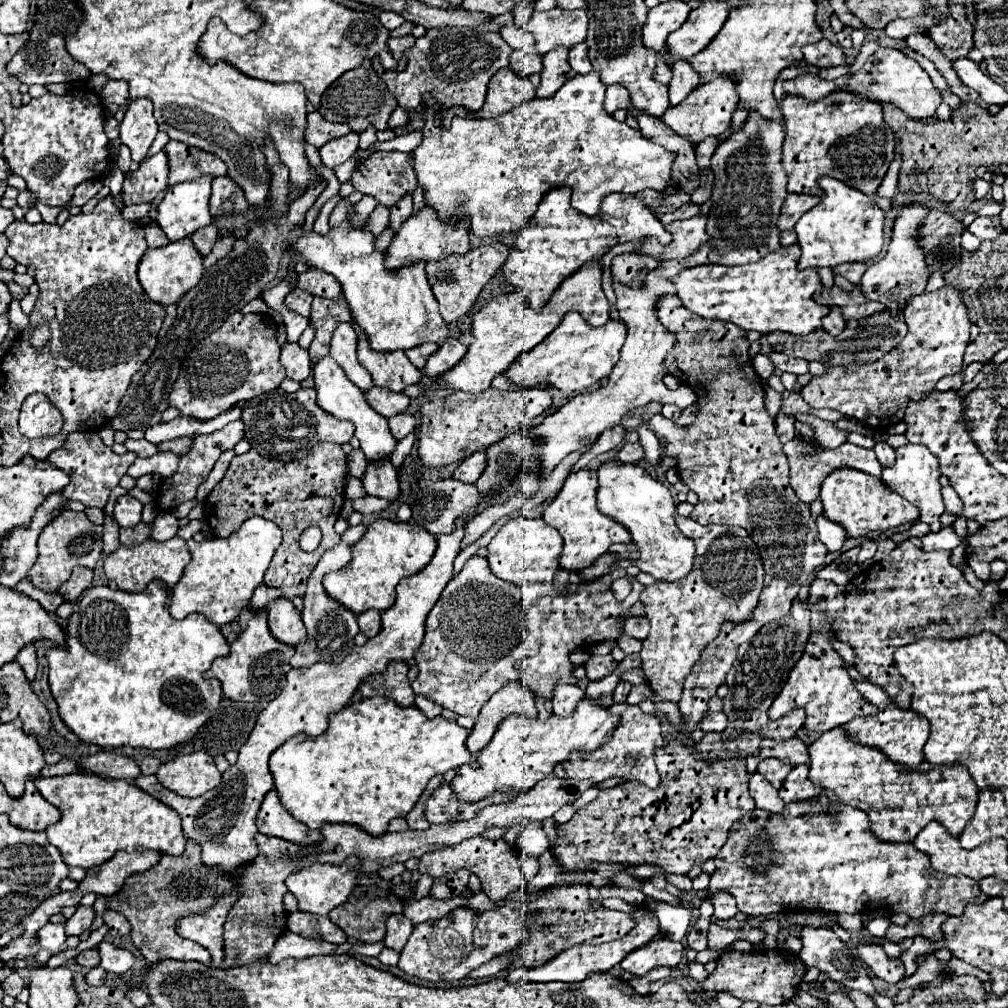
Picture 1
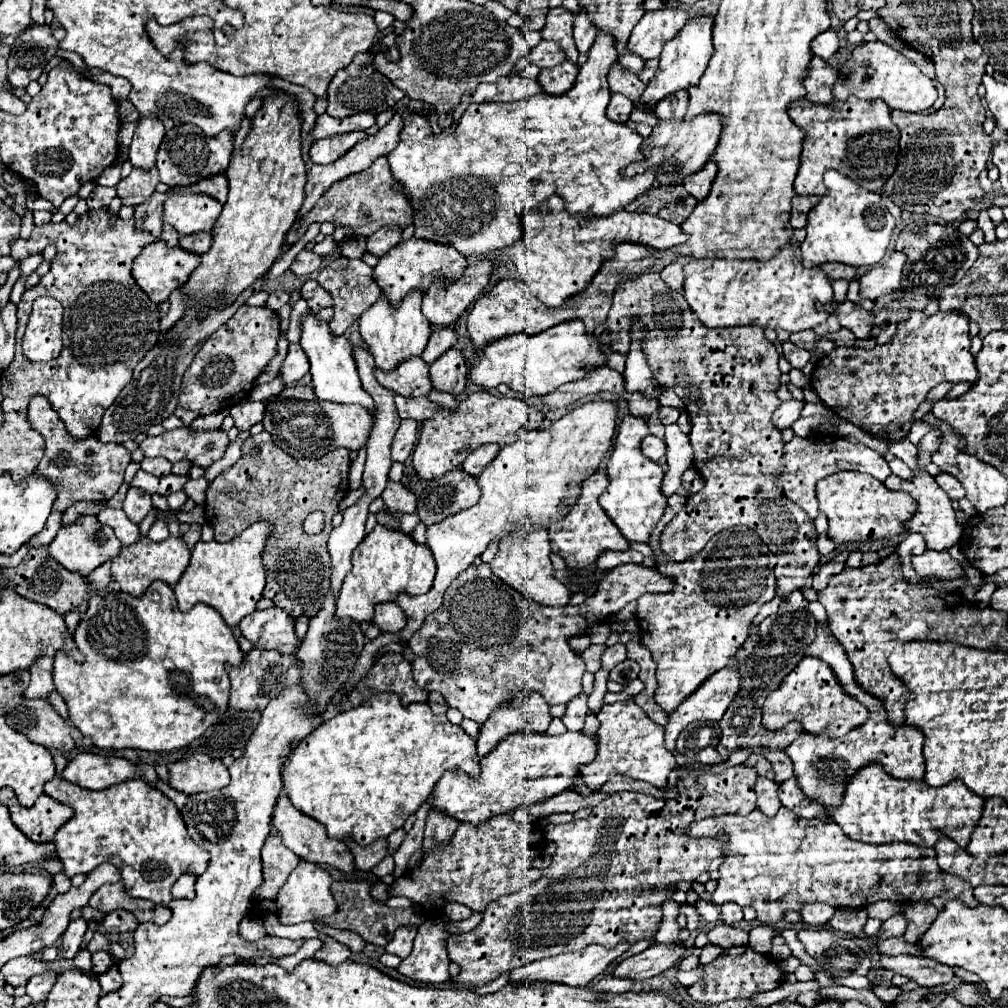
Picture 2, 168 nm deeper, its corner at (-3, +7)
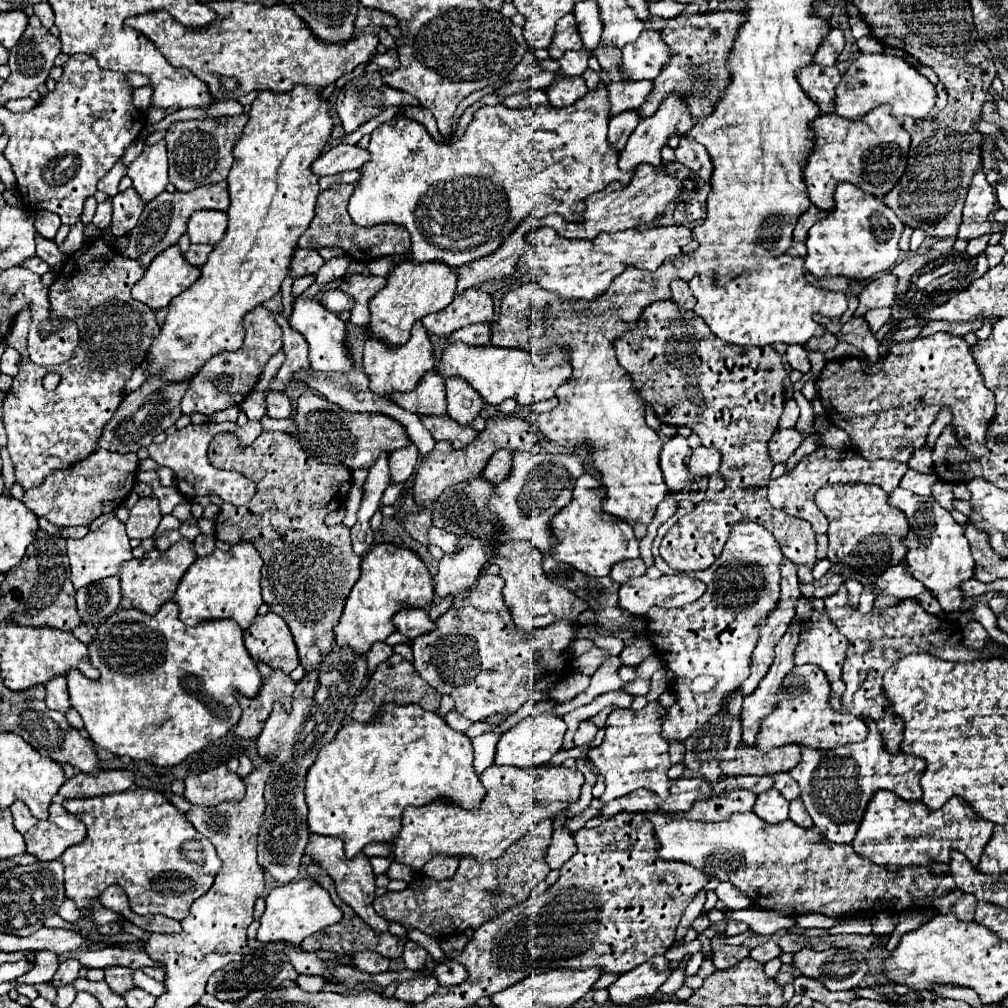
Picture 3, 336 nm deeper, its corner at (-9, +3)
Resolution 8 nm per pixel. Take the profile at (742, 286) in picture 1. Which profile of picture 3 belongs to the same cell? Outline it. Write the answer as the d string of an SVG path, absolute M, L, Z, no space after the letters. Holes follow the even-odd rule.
M789 254L765 258L757 270L745 272L745 276L733 278L725 286L715 284L715 274L699 274L689 284L697 300L693 312L701 316L723 342L741 346L765 346L775 342L805 344L811 336L825 332L825 326L817 324L813 314L819 312L827 318L841 318L847 310L845 294L807 284L803 258Z

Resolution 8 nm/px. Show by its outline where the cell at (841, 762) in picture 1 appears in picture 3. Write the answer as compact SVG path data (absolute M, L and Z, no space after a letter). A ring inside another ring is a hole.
M879 790L871 796L851 846L857 854L873 860L875 864L885 864L887 868L949 862L951 850L963 852L969 862L977 866L977 860L985 844L989 842L991 830L993 822L983 820L979 814L975 814L975 810L959 796L953 796L939 810L931 810L919 800L909 802L889 790Z

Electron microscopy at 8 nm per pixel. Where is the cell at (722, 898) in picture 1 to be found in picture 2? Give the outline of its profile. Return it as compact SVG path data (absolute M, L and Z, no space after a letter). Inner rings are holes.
M733 902L723 904L723 906L721 906L721 920L723 920L723 924L729 924L729 926L741 922L741 920L743 920L741 906L739 906L739 904L733 904Z

